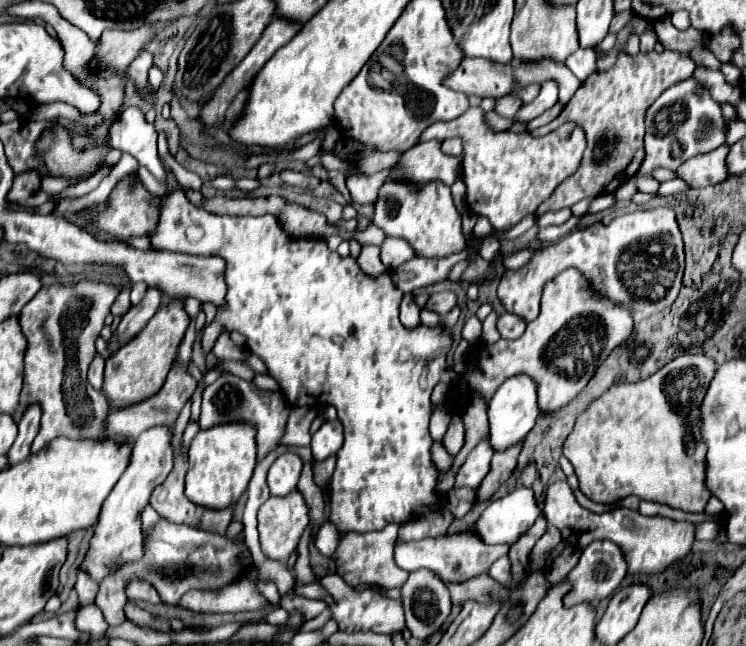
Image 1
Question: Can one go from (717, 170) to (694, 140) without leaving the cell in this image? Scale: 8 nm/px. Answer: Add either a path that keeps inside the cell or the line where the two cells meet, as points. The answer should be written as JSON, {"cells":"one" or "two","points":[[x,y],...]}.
{"cells":"two","points":[[677,171],[686,161],[689,161],[689,158],[715,150],[715,148],[726,143]]}

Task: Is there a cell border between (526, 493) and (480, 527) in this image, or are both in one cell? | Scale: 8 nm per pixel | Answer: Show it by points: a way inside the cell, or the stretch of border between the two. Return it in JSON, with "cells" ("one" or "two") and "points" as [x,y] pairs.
{"cells":"one","points":[[503,513]]}

